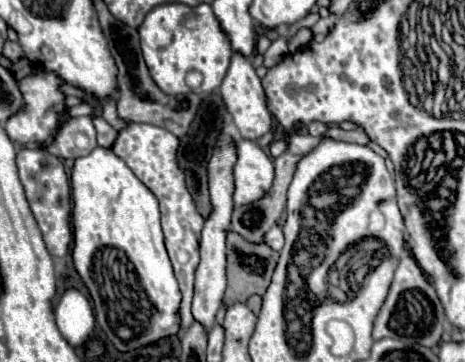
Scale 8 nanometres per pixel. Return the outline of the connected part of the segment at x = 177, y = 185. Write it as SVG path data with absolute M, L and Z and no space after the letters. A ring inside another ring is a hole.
M130 122L124 130L118 132L118 140L112 146L112 150L116 156L120 156L128 164L128 168L150 188L150 192L160 202L166 250L168 250L168 256L174 266L174 274L178 278L180 292L182 292L182 302L180 302L180 310L178 310L180 330L186 332L190 328L190 324L194 322L194 318L190 314L190 302L192 302L192 288L194 288L194 270L200 260L198 258L198 240L200 240L200 230L202 230L204 218L198 214L198 210L186 190L184 174L176 164L178 138L164 128Z

